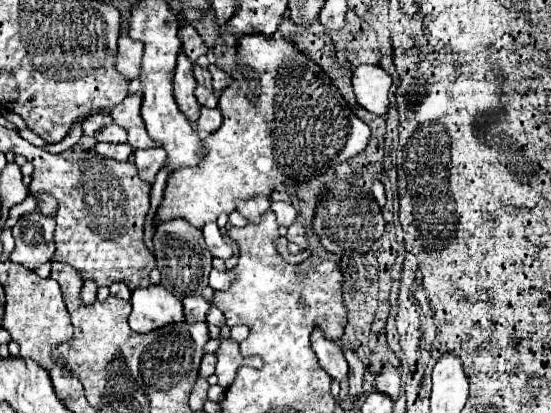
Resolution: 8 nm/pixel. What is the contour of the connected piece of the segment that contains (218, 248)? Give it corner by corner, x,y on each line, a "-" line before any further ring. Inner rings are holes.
207,223
203,227
203,237
207,243
207,249
211,251
213,257
221,257
221,259
229,259
233,255
233,247
229,243
225,243
217,223

